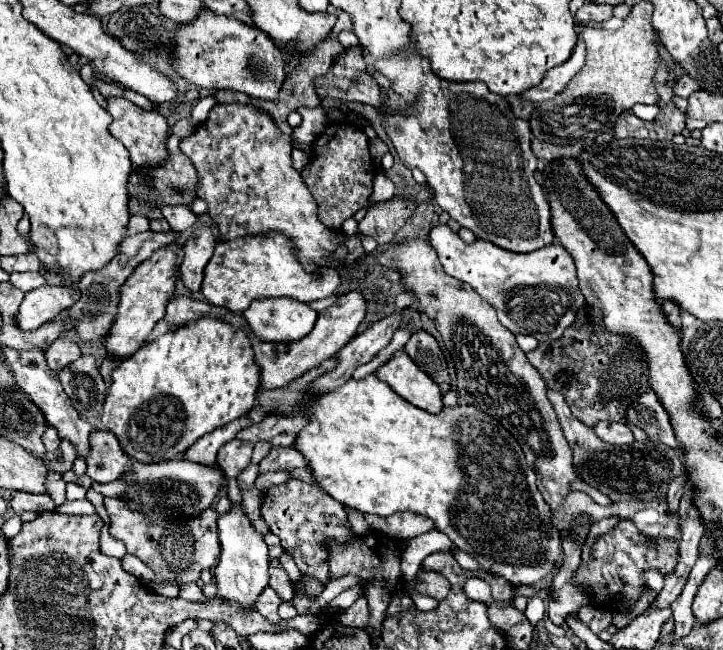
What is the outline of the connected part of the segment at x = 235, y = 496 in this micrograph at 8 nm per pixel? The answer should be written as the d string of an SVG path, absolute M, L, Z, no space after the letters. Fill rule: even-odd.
M233 439L229 443L225 443L219 453L217 453L217 465L225 471L227 475L227 489L229 489L229 499L233 501L241 501L241 493L237 487L237 477L239 473L251 463L251 455L253 455L253 443L251 441L239 441Z

